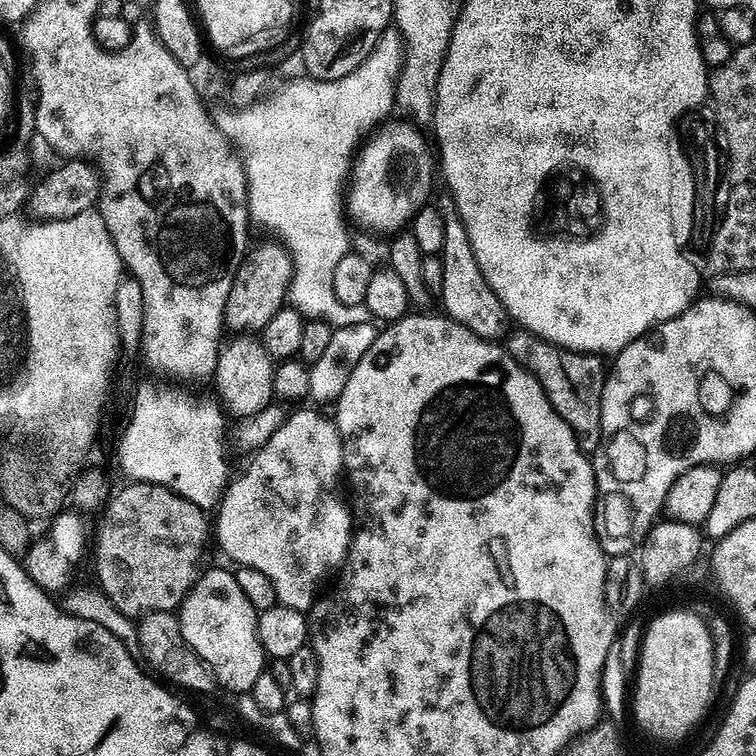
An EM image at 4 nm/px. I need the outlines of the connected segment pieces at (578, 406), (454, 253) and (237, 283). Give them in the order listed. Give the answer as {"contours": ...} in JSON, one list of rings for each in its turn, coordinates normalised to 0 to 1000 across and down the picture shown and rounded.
{"contours":[[[[692,437],[679,438],[671,446],[669,463],[713,505],[722,526],[728,526],[733,542],[738,542],[741,552],[757,565],[774,601],[787,599],[796,574],[800,478],[780,466],[753,466],[749,460],[739,460],[735,455],[722,452],[706,440]]],[[[589,274],[586,282],[590,316],[585,319],[585,331],[579,335],[585,347],[585,384],[579,389],[579,397],[587,401],[586,417],[616,431],[616,437],[632,442],[632,447],[652,452],[665,451],[675,439],[673,415],[664,405],[664,399],[659,399],[659,389],[648,384],[648,373],[643,373],[638,357],[632,357],[622,315],[611,299],[602,274]]],[[[337,328],[319,344],[304,378],[304,389],[299,394],[296,433],[302,439],[310,439],[307,442],[348,440],[352,426],[357,426],[357,421],[362,421],[362,415],[368,415],[368,410],[378,402],[378,382],[384,369],[382,345],[360,328]]]]}

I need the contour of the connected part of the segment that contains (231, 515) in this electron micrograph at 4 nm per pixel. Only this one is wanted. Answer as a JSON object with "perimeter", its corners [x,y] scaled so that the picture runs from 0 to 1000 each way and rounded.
{"perimeter":[[[407,537],[393,538],[397,540],[393,545],[382,544],[377,549],[368,569],[352,579],[340,598],[332,599],[329,608],[333,610],[324,616],[323,626],[302,647],[295,647],[283,677],[283,714],[291,718],[292,728],[308,741],[308,747],[335,751],[352,759],[362,775],[368,799],[406,811],[421,792],[423,771],[434,761],[438,763],[460,737],[468,684],[456,657],[455,661],[450,657],[455,624],[450,571],[435,552],[433,556],[426,546],[411,545],[402,538]]]}

